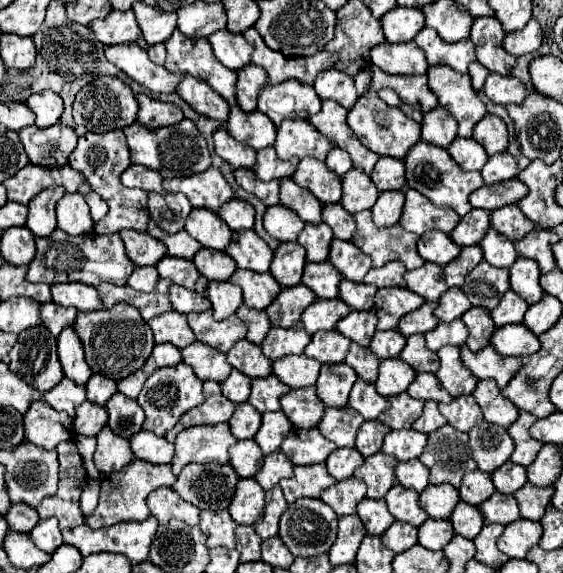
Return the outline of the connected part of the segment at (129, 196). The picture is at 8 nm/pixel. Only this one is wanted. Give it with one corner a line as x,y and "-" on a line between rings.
113,130
113,132
105,132
105,134
85,132
79,138
77,148
69,156
69,166
83,172
87,182
91,184
91,188
99,196
103,196
105,202
109,204
107,216
95,224
97,234
111,234
111,232
121,232
121,230
127,230
127,228
133,228
137,232
147,232
147,224
151,220
149,210
147,210
147,192
139,190
139,188
125,188
119,180
121,172
129,164
131,164
129,146
127,146
123,130

